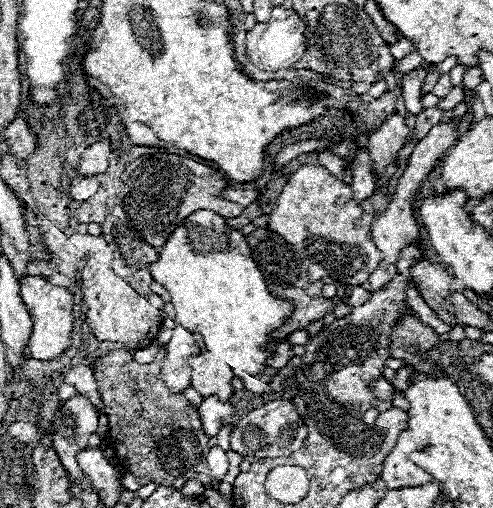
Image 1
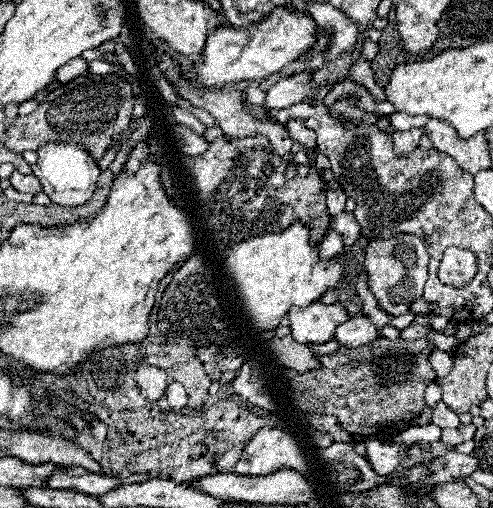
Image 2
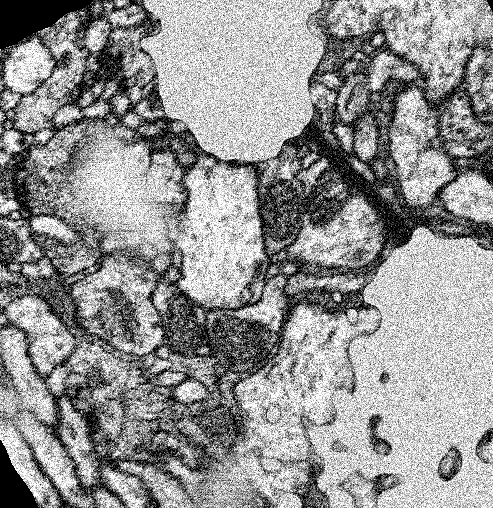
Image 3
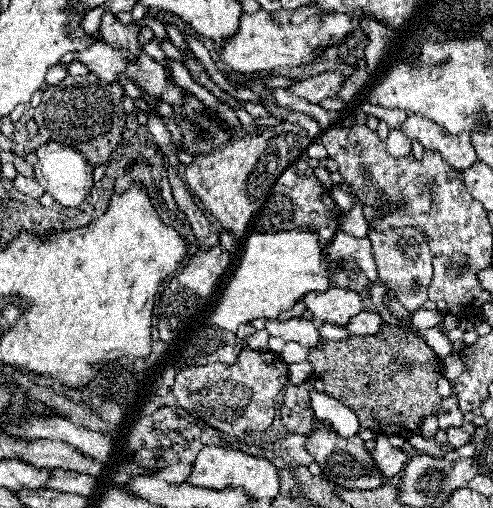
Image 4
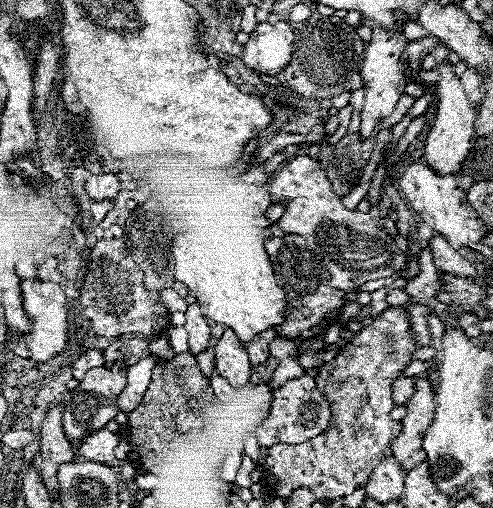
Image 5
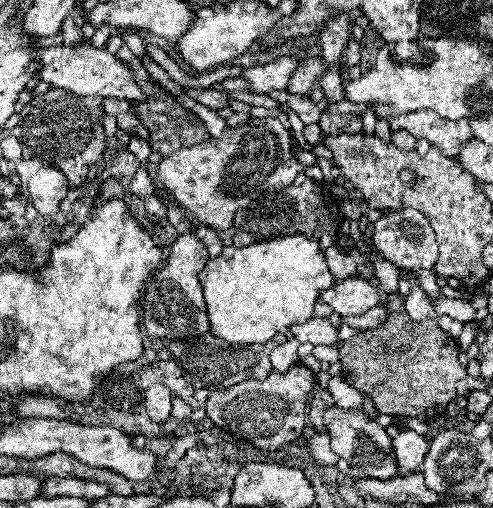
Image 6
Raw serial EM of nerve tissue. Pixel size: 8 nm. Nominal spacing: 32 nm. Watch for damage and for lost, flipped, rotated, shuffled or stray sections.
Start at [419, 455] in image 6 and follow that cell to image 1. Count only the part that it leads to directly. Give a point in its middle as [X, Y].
[103, 476]

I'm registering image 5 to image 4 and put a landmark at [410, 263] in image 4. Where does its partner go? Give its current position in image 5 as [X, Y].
[295, 422]

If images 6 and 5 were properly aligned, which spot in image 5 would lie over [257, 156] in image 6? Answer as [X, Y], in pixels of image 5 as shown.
[357, 250]

